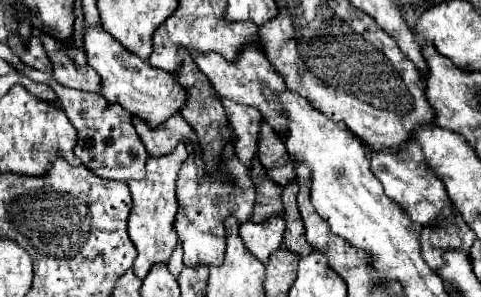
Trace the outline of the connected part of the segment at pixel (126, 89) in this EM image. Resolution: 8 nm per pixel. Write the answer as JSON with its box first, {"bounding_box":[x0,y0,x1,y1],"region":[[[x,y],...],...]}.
{"bounding_box":[85,27,187,127],"region":[[[85,27],[87,63],[101,75],[101,93],[107,101],[115,101],[131,115],[143,119],[149,127],[159,127],[163,121],[179,113],[187,101],[187,89],[167,71],[151,67],[129,53],[103,27]]]}

